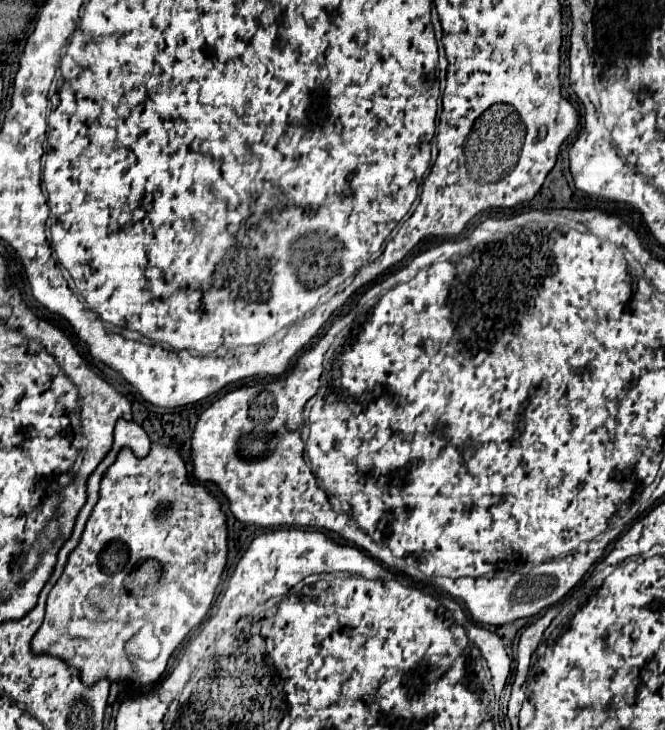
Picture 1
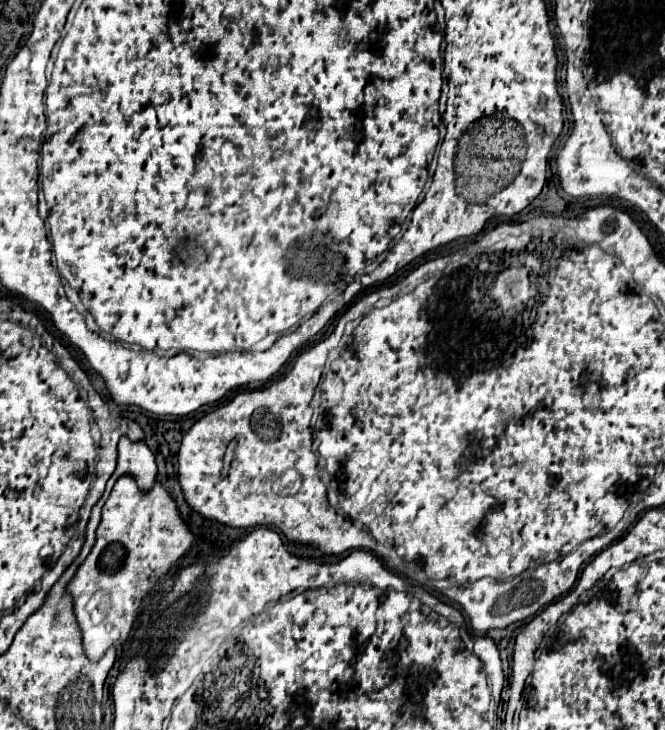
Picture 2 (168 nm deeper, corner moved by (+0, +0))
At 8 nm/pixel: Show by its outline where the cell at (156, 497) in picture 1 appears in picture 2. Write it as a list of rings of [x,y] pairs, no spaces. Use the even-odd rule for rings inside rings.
[[[128,475],[116,481],[102,509],[96,545],[68,585],[88,659],[98,661],[110,645],[122,645],[128,639],[142,597],[168,573],[174,561],[190,551],[196,539],[182,521],[176,501],[158,481],[148,493],[142,493]]]

